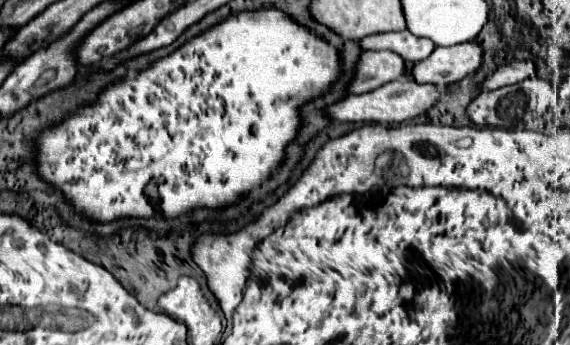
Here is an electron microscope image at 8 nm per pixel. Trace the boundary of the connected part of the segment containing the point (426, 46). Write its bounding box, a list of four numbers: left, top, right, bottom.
[360,31,434,63]

